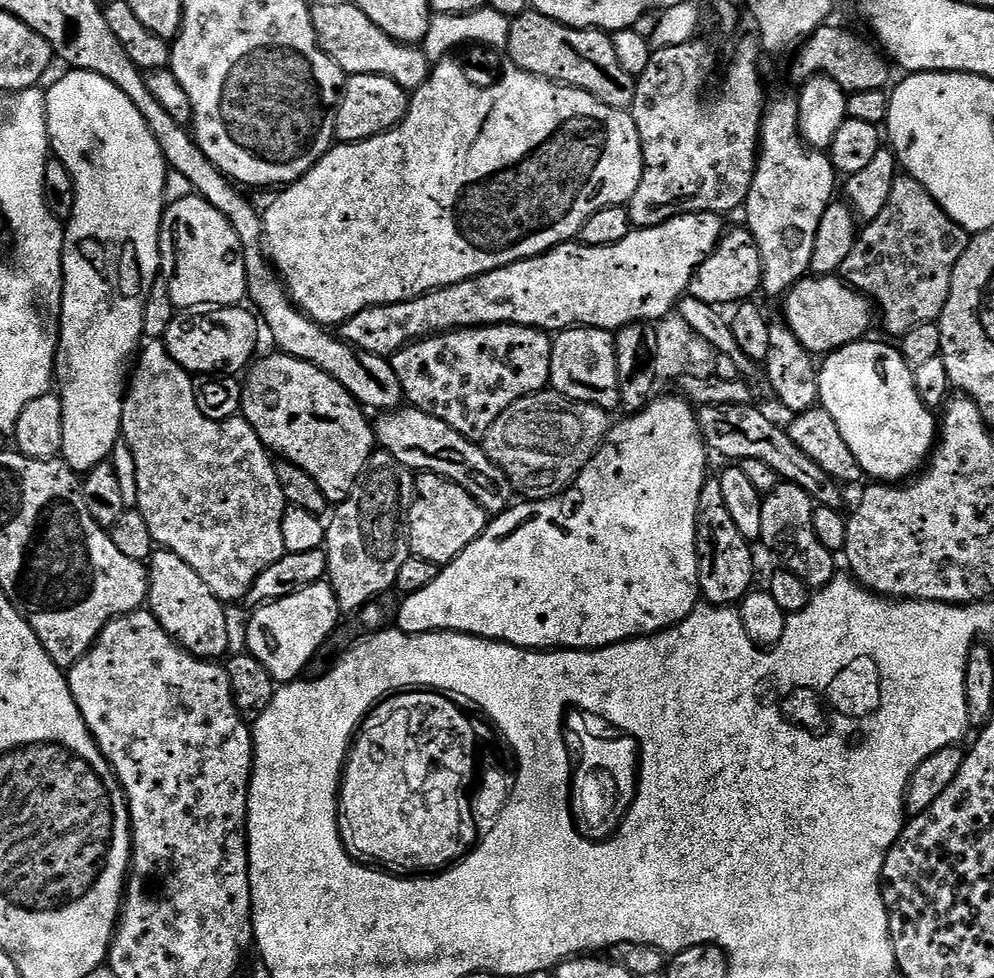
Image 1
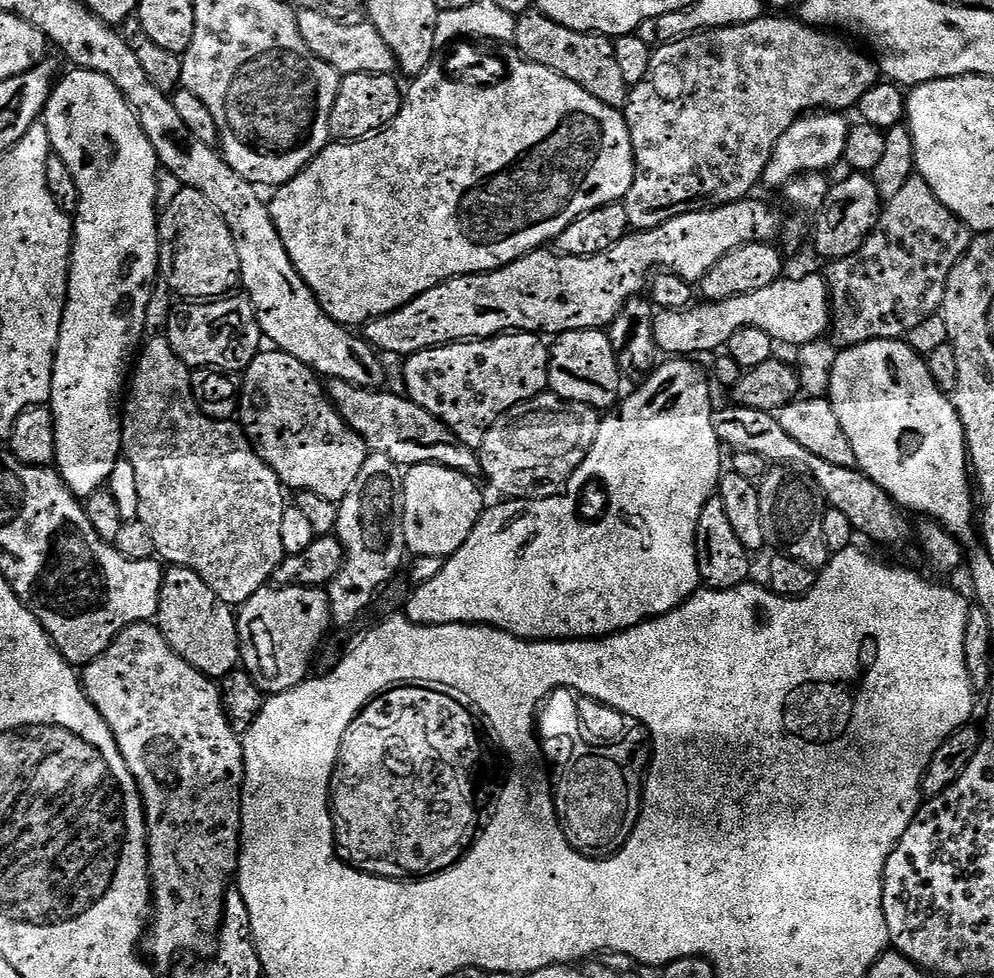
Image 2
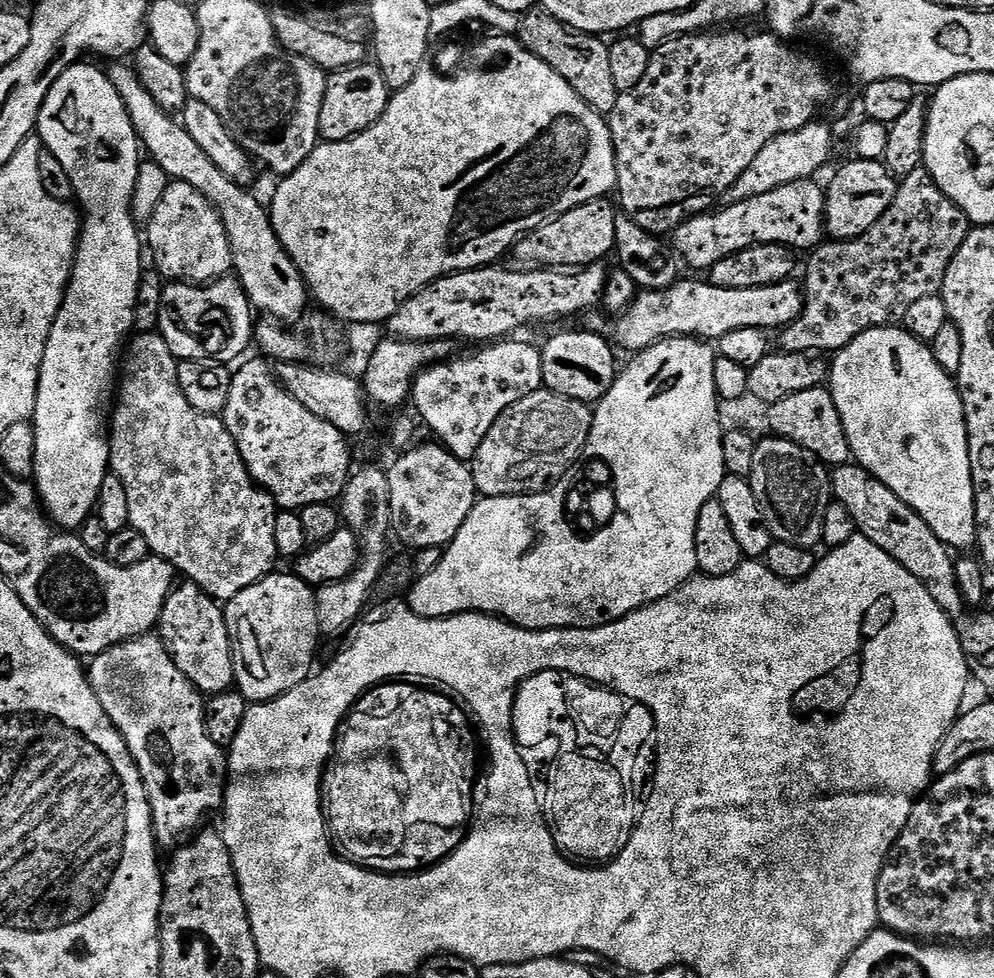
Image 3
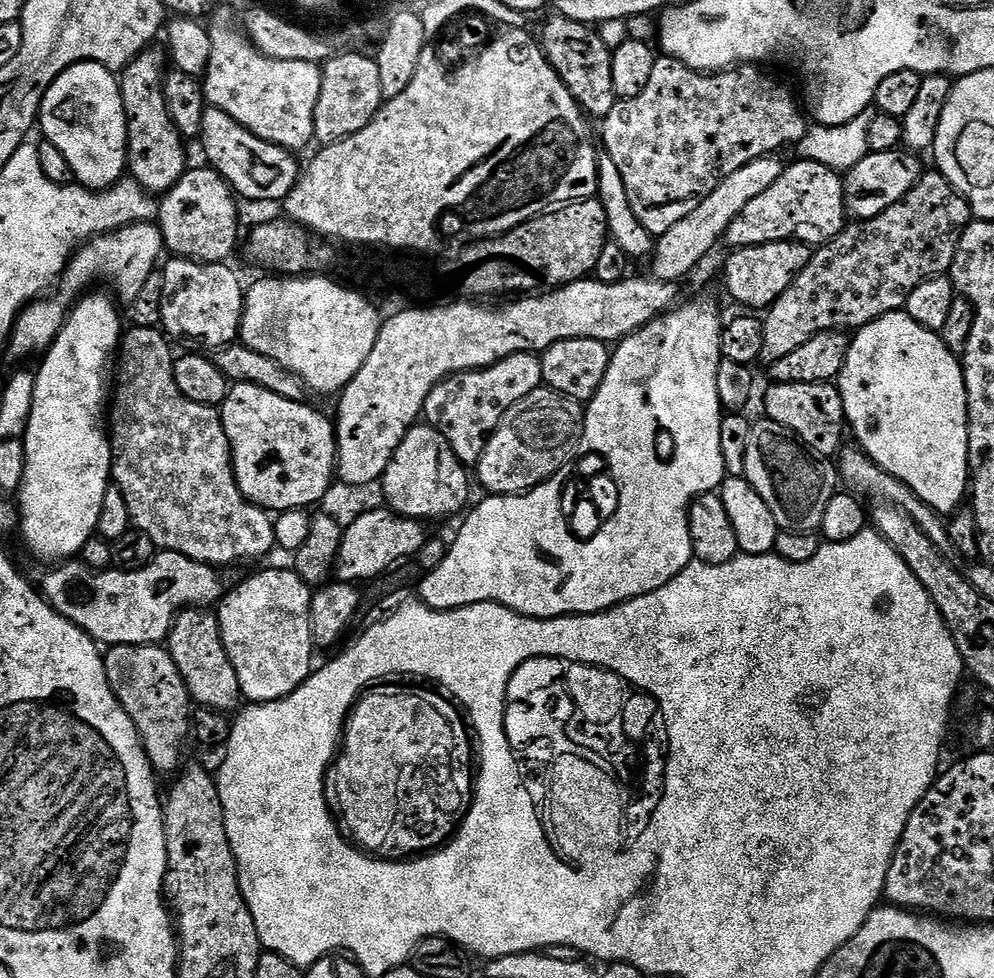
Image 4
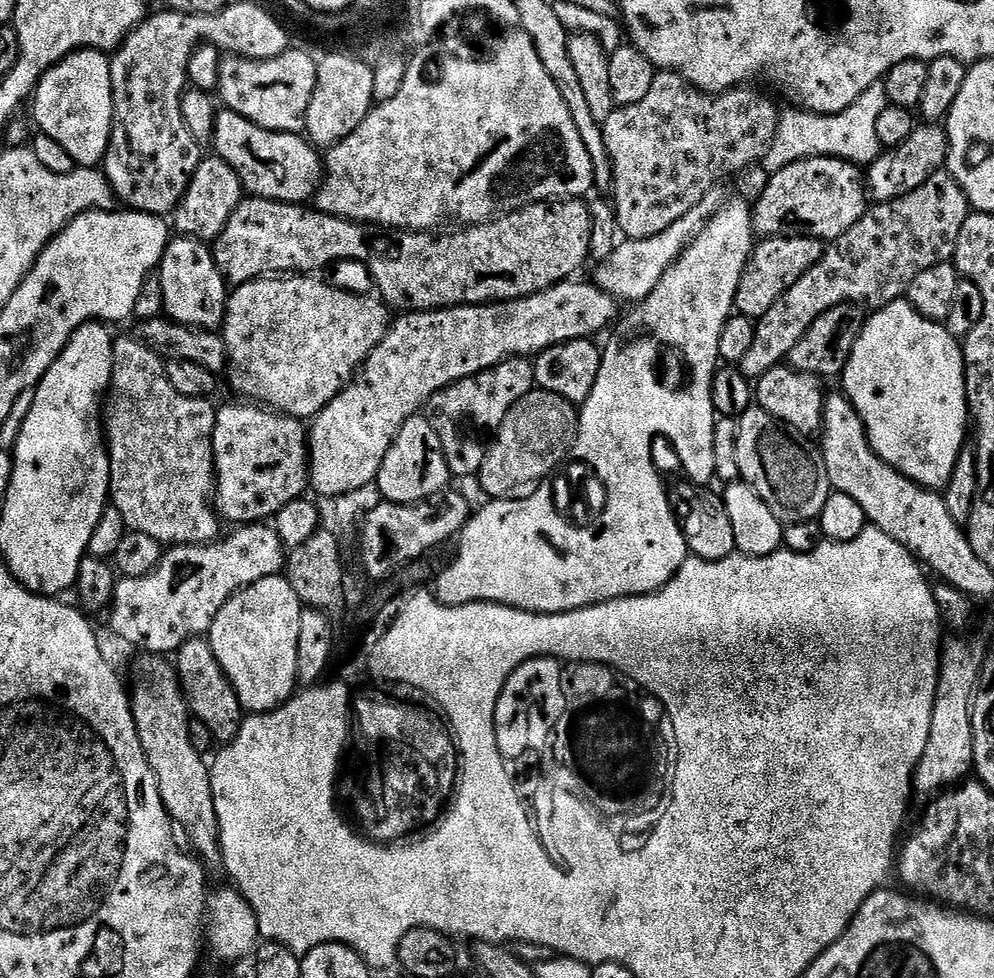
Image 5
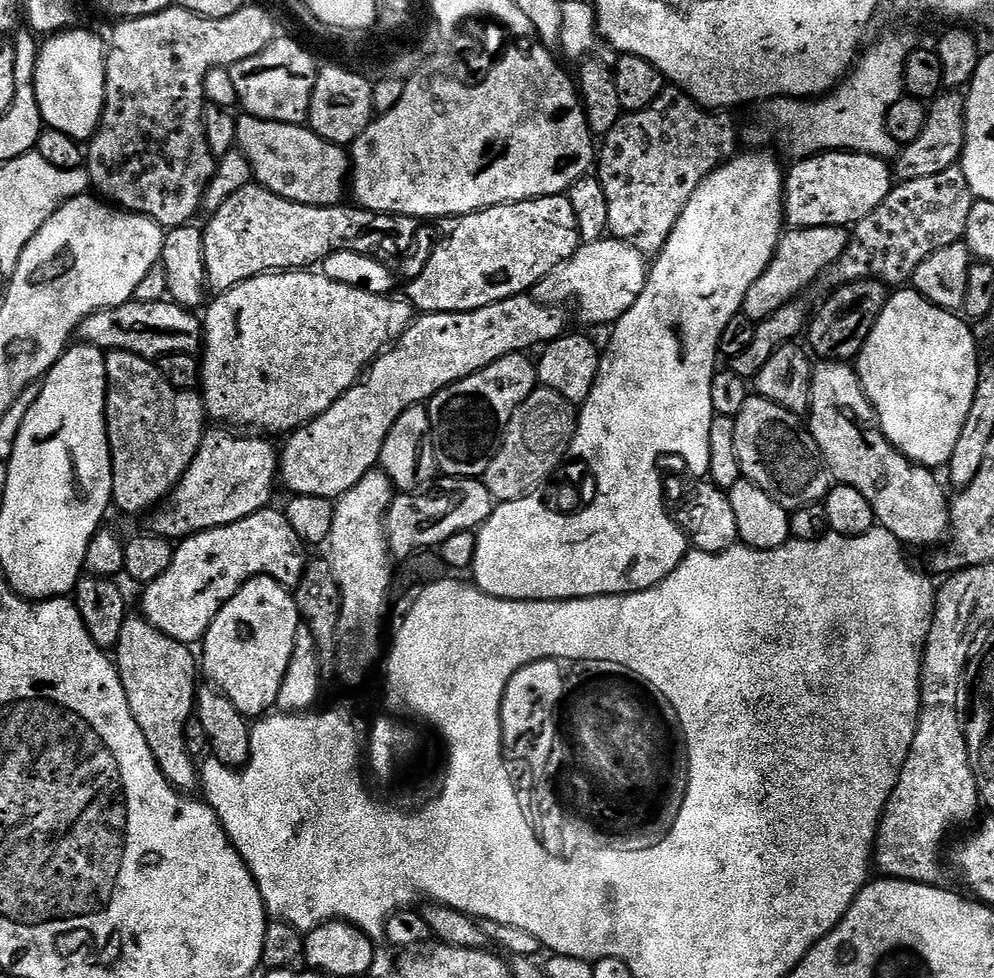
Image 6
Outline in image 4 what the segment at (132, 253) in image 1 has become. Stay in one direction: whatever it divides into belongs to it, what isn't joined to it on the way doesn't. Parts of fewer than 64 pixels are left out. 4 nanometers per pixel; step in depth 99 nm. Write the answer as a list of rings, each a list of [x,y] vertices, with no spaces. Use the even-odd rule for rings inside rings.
[[[85,62],[67,68],[46,90],[40,107],[38,128],[44,131],[43,139],[52,144],[66,158],[68,171],[83,187],[103,190],[118,183],[128,166],[128,123],[120,93],[120,81],[103,64]],[[85,295],[76,301],[64,321],[64,329],[56,335],[55,342],[39,361],[40,372],[35,373],[34,402],[28,427],[22,435],[26,450],[26,474],[18,493],[18,532],[24,535],[29,550],[40,560],[67,562],[83,553],[86,542],[97,535],[102,498],[106,498],[106,490],[112,480],[112,446],[106,427],[106,409],[110,404],[114,357],[122,339],[122,312],[111,295],[92,295]]]

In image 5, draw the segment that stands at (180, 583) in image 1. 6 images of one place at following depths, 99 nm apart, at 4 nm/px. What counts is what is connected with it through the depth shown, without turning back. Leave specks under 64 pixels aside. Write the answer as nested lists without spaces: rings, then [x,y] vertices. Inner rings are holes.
[[[191,636],[174,653],[174,667],[180,678],[180,686],[184,689],[184,699],[188,702],[189,713],[197,721],[200,719],[220,739],[220,742],[231,742],[240,733],[246,713],[230,678],[224,673],[214,654],[211,639],[204,636]]]

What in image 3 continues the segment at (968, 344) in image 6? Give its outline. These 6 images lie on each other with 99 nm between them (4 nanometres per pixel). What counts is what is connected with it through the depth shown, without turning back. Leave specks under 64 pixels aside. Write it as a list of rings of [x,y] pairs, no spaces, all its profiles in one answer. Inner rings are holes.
[[[885,326],[871,328],[858,334],[858,338],[854,338],[854,342],[850,342],[835,353],[833,360],[836,361],[831,361],[830,364],[830,391],[834,398],[834,406],[838,406],[838,414],[842,418],[844,433],[852,451],[852,460],[860,467],[865,468],[874,479],[890,486],[890,490],[894,490],[894,494],[898,494],[898,498],[902,498],[902,502],[906,502],[906,506],[913,508],[926,522],[926,526],[930,526],[930,530],[934,530],[934,534],[938,534],[940,541],[947,544],[949,549],[975,549],[977,547],[976,499],[974,498],[974,482],[970,470],[970,450],[968,449],[968,431],[966,430],[964,407],[962,406],[960,389],[956,387],[955,379],[946,370],[942,370],[938,358],[934,358],[931,347],[925,341],[914,338],[903,326]]]

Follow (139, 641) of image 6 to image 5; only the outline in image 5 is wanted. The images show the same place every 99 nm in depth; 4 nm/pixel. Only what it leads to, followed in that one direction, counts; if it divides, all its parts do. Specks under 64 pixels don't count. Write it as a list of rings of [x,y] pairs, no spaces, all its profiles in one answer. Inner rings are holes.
[[[148,654],[140,664],[140,681],[130,692],[132,717],[138,730],[138,738],[144,747],[146,758],[156,775],[162,800],[177,825],[184,827],[188,840],[197,848],[205,861],[219,861],[222,856],[220,823],[214,804],[212,769],[209,761],[200,757],[192,745],[192,724],[184,689],[171,663],[163,655]]]

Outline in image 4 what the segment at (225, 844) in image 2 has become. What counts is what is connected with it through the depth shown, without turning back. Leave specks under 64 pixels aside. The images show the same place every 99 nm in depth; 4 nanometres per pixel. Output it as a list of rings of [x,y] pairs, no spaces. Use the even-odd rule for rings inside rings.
[[[117,644],[107,649],[104,669],[110,690],[134,722],[153,769],[160,774],[175,773],[181,767],[180,751],[190,740],[190,717],[194,708],[167,647]]]

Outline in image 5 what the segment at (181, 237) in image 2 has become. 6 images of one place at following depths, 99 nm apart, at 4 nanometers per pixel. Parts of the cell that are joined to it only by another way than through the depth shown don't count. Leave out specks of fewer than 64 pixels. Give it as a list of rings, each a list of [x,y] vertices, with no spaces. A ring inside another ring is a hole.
[[[215,154],[205,155],[200,161],[194,178],[190,178],[190,186],[174,213],[174,228],[181,236],[193,236],[195,240],[215,242],[226,230],[226,222],[230,222],[230,214],[238,210],[241,200],[245,199],[244,183],[240,176],[220,156]]]

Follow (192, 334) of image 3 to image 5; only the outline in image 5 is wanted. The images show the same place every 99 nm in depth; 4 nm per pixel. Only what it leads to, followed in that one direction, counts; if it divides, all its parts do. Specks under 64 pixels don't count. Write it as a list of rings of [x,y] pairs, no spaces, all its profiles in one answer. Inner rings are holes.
[[[173,235],[160,259],[158,275],[167,319],[191,328],[216,330],[223,325],[228,309],[230,285],[220,273],[213,249],[193,236]]]

